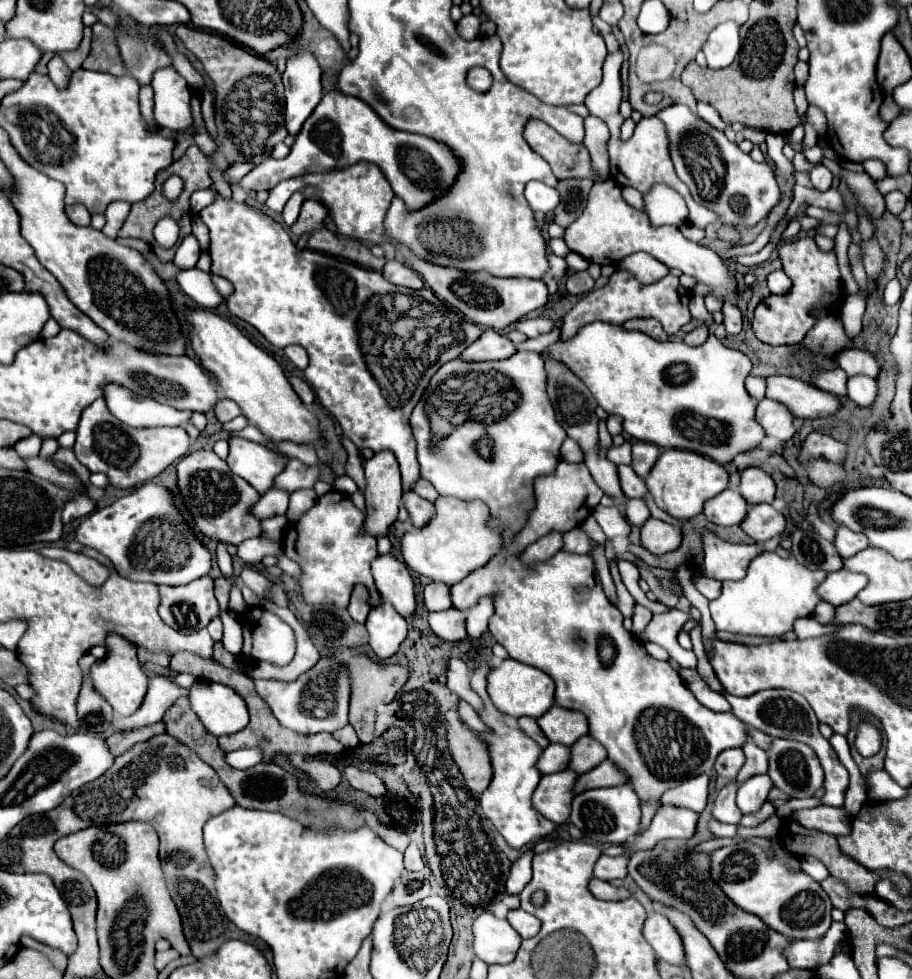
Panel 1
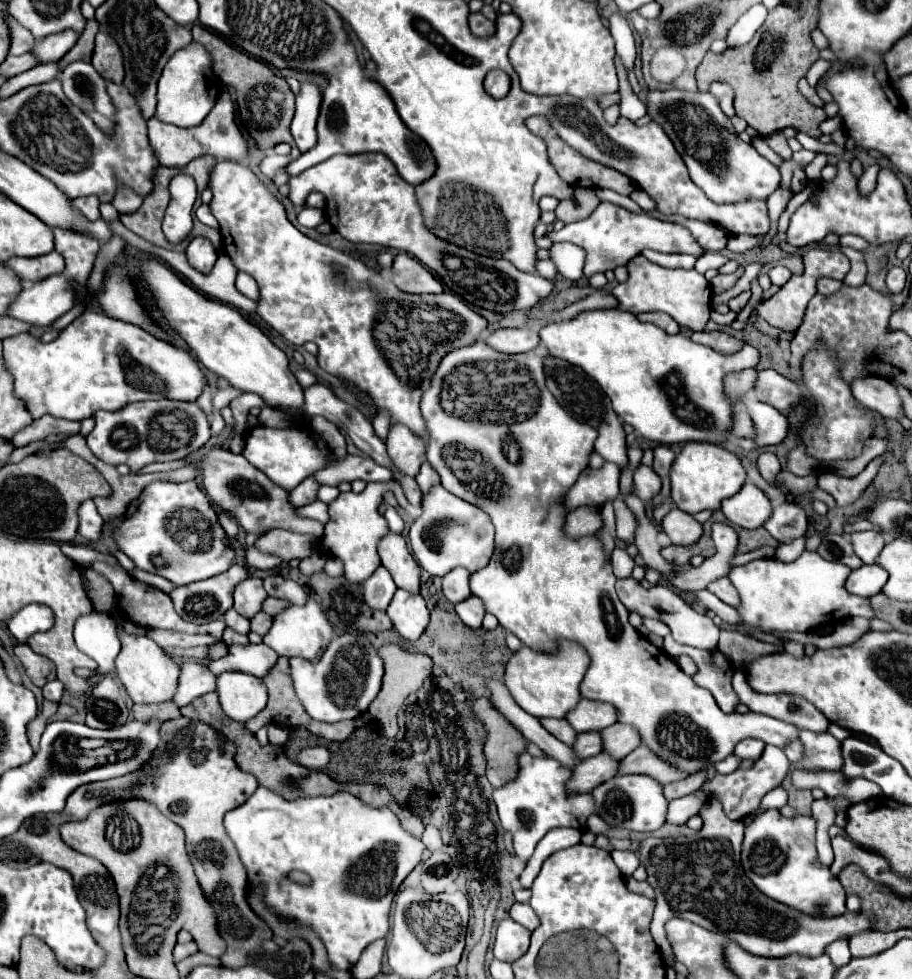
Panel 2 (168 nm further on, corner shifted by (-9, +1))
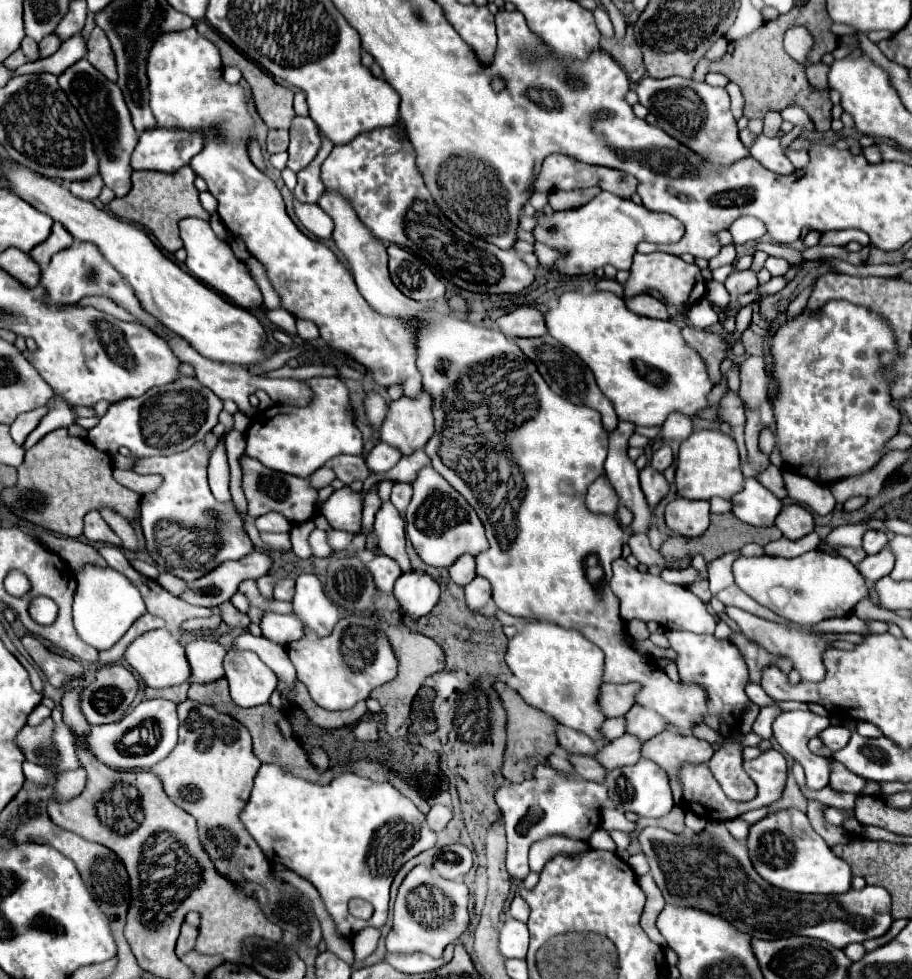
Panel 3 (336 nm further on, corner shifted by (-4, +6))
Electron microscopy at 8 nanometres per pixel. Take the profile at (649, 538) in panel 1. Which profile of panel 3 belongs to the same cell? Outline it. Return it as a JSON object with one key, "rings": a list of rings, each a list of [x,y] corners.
{"rings":[[[675,498],[665,508],[667,526],[675,534],[701,536],[709,526],[709,502],[707,500],[687,500]]]}

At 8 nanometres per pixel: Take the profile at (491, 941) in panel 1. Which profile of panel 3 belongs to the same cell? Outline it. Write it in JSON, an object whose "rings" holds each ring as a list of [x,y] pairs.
{"rings":[[[513,918],[505,920],[501,926],[501,938],[499,938],[499,950],[505,958],[525,958],[529,948],[529,932],[527,924],[517,922]]]}

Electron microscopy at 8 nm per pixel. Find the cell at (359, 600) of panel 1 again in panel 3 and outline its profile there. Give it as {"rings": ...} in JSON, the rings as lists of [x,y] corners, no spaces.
{"rings":[[[375,556],[367,566],[381,592],[391,592],[395,580],[401,576],[401,568],[389,556]]]}

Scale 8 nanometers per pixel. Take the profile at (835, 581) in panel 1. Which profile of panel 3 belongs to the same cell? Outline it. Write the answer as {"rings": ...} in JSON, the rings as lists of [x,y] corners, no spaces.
{"rings":[[[889,548],[873,554],[873,556],[867,556],[857,568],[859,572],[863,574],[865,580],[871,580],[871,582],[877,582],[879,578],[891,574],[895,566],[895,558],[893,558],[893,552]]]}

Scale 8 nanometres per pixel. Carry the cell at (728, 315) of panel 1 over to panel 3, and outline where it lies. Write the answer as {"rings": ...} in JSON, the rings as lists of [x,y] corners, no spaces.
{"rings":[[[735,270],[725,282],[725,288],[731,296],[751,292],[757,286],[759,286],[759,282],[757,282],[757,272],[755,270]]]}

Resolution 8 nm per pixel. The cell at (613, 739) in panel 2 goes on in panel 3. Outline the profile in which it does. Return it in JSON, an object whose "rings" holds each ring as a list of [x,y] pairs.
{"rings":[[[633,706],[625,714],[625,718],[627,718],[627,732],[635,734],[641,740],[649,740],[669,728],[669,724],[663,718],[659,718],[657,712],[645,706]]]}

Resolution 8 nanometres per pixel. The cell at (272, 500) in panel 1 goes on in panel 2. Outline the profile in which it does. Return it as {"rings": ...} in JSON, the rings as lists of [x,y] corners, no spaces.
{"rings":[[[308,477],[288,493],[288,499],[294,507],[302,507],[302,505],[308,505],[316,499],[316,491],[318,491],[318,483]]]}

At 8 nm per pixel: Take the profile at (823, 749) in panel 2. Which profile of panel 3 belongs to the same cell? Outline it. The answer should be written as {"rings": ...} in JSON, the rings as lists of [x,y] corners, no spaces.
{"rings":[[[829,726],[829,728],[825,728],[819,734],[819,738],[823,740],[823,744],[827,748],[831,748],[833,752],[837,752],[837,750],[841,750],[841,748],[847,746],[849,734],[851,734],[851,730],[847,726]]]}

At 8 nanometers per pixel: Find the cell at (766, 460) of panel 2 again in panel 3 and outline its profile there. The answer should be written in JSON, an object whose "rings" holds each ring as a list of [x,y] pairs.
{"rings":[[[765,426],[765,428],[761,430],[761,434],[759,434],[759,448],[761,448],[761,452],[765,452],[765,454],[771,454],[773,448],[775,448],[775,436],[773,436],[773,432],[769,430],[769,426]]]}

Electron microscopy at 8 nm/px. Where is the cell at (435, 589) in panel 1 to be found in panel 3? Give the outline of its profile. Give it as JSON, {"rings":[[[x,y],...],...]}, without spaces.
{"rings":[[[463,554],[461,558],[455,560],[453,566],[449,566],[449,574],[451,574],[451,580],[459,586],[467,586],[475,576],[475,556],[469,556],[469,554]]]}

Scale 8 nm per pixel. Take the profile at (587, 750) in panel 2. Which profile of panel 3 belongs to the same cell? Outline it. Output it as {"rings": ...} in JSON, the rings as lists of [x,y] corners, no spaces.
{"rings":[[[621,716],[621,718],[609,718],[609,720],[603,724],[601,732],[603,732],[603,736],[605,736],[607,740],[621,738],[621,736],[627,732],[627,730],[625,730],[625,718],[623,718],[623,716]]]}

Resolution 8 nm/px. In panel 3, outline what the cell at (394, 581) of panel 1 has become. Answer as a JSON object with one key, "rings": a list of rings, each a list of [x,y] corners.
{"rings":[[[391,500],[383,502],[379,508],[375,518],[375,532],[379,536],[381,554],[397,560],[401,570],[407,572],[411,564],[405,554],[405,522]]]}

